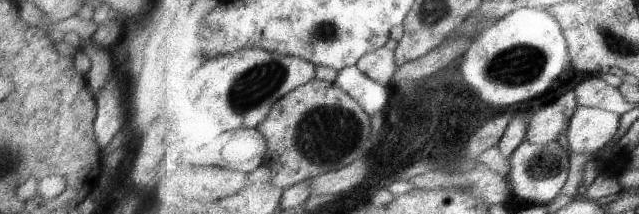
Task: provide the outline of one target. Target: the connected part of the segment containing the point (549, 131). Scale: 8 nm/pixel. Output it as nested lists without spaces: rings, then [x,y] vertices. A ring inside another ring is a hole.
[[[553,103],[551,105],[539,105],[537,111],[533,111],[531,129],[527,135],[527,141],[534,144],[547,144],[557,141],[565,131],[570,129],[571,118],[563,109]]]

